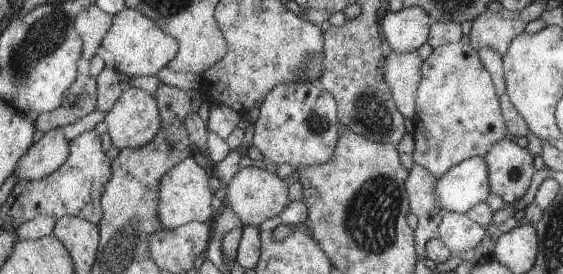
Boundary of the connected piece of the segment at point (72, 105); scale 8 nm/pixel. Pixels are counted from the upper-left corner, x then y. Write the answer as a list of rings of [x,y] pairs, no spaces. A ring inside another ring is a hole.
[[[79,75],[79,79],[67,89],[63,104],[51,112],[44,112],[38,118],[36,129],[46,133],[54,128],[63,128],[69,123],[86,117],[97,109],[97,81],[87,75]]]

